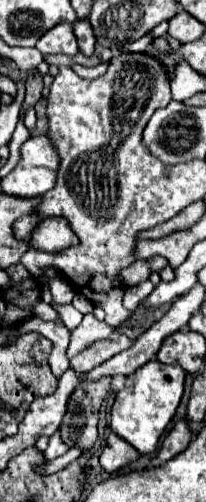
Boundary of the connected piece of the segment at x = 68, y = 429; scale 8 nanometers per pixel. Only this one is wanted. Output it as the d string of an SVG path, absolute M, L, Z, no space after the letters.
M111 378L97 382L81 382L69 396L69 406L61 422L61 440L71 448L77 446L89 452L97 440L97 422L103 396L111 386Z

